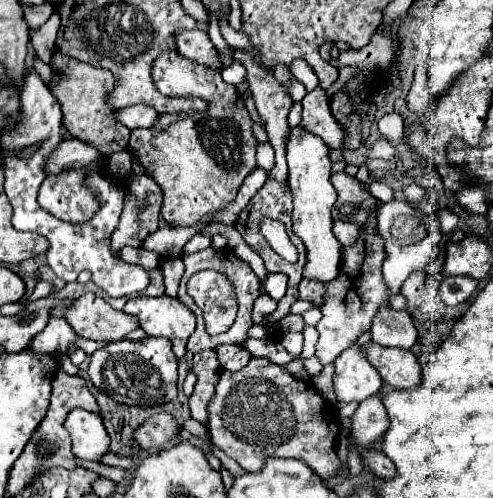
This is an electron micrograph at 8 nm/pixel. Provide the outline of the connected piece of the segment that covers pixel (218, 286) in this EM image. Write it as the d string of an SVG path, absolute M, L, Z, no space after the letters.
M199 271L187 281L187 293L203 311L209 335L219 335L233 325L237 305L227 277L215 271Z

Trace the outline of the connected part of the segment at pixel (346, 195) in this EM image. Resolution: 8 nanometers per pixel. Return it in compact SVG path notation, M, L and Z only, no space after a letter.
M343 171L333 175L333 187L339 195L333 205L333 219L365 225L371 209L377 205L377 199L363 189L355 177L345 175Z

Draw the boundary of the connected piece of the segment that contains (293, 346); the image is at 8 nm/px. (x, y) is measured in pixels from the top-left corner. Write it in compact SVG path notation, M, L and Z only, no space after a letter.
M287 332L283 334L280 340L281 344L294 357L299 357L303 347L303 335L298 332Z

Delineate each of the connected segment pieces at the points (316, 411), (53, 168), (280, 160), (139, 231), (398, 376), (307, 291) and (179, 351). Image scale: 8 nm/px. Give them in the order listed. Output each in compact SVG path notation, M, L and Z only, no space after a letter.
M251 357L239 371L223 371L215 387L215 395L207 407L207 429L211 443L235 459L245 471L259 471L265 457L293 457L305 461L321 479L333 479L341 467L335 453L335 439L339 433L339 421L335 409L317 393L311 381L295 379L285 367L271 363L265 357Z
M63 139L47 157L43 169L47 175L57 175L63 169L79 169L83 165L89 165L91 161L101 159L91 145L83 145L83 141L71 141Z
M231 47L231 53L233 53L233 59L237 63L241 63L245 69L247 69L247 83L249 83L249 91L253 95L253 101L255 101L255 107L261 115L261 119L265 121L265 127L267 127L267 135L269 135L269 143L273 145L275 149L275 169L269 173L269 177L273 177L275 181L279 183L287 183L287 161L285 161L285 135L289 131L289 125L287 125L287 115L289 115L289 109L293 105L289 93L275 81L275 77L271 73L267 73L265 69L259 69L259 63L247 53L247 51L241 51L241 49L233 49Z
M133 175L127 185L125 207L117 229L111 235L111 253L119 255L123 247L141 247L145 237L157 231L163 205L161 187L147 175Z
M377 343L363 345L363 353L367 361L379 371L383 381L387 381L395 389L415 387L421 381L423 367L411 351L405 349L389 349Z
M303 277L299 283L299 299L309 299L315 303L315 307L321 305L325 295L325 283L315 281L315 279L307 279Z
M135 297L123 307L127 315L139 319L139 327L153 337L165 337L173 343L177 359L185 355L185 345L195 331L195 315L173 297Z

